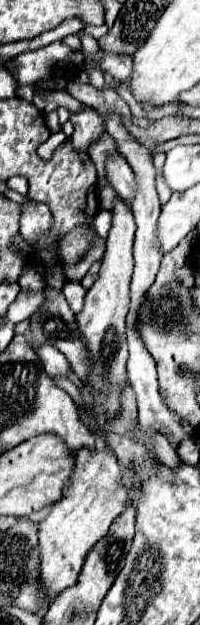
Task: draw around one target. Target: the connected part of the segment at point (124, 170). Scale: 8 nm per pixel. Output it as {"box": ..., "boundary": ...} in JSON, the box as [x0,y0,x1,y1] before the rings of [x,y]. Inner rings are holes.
{"box":[106,156,138,202],"boundary":[[[112,156],[106,168],[108,168],[108,180],[112,188],[118,192],[118,196],[124,198],[124,202],[132,202],[136,196],[138,184],[130,164],[122,156]]]}

